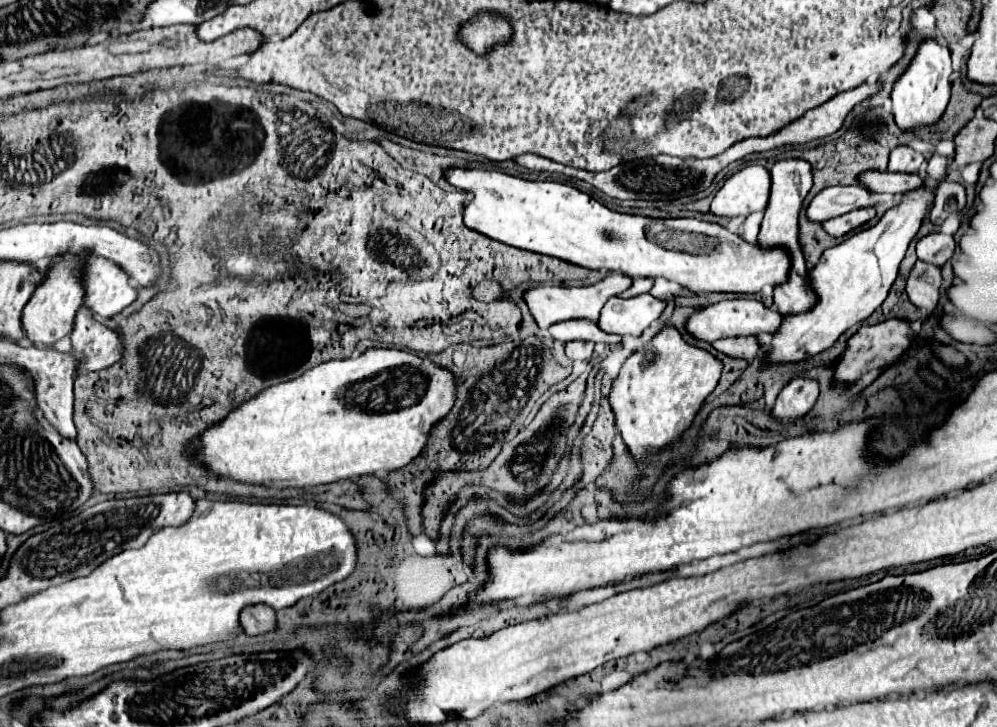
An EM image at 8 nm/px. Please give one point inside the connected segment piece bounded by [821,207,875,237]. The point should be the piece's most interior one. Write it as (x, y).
(838, 226)

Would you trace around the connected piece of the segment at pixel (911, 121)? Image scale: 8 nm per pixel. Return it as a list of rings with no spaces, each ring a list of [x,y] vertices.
[[[923,39],[909,67],[897,77],[893,85],[891,99],[893,99],[895,123],[901,129],[913,129],[917,125],[935,123],[943,115],[951,97],[951,81],[949,81],[951,73],[953,73],[953,63],[949,49],[941,45],[937,39]]]

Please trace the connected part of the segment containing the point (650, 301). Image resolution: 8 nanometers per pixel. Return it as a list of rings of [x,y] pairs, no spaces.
[[[643,293],[629,299],[611,297],[601,311],[599,327],[605,333],[639,337],[655,319],[661,317],[665,307],[667,301],[657,299],[651,293]]]

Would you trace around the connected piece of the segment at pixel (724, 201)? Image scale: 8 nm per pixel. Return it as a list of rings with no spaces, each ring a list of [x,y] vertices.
[[[749,165],[733,173],[717,191],[711,213],[735,217],[751,215],[767,205],[771,191],[771,175],[763,165]]]

